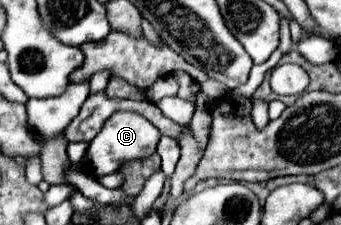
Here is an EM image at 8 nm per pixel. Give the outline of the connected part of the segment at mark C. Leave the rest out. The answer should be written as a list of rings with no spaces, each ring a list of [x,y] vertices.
[[[115,112],[103,126],[103,130],[91,140],[89,150],[87,150],[87,166],[93,168],[95,176],[105,176],[113,174],[121,168],[123,162],[133,162],[133,160],[143,160],[151,156],[157,150],[157,142],[161,138],[161,132],[149,124],[139,114],[133,112]]]

